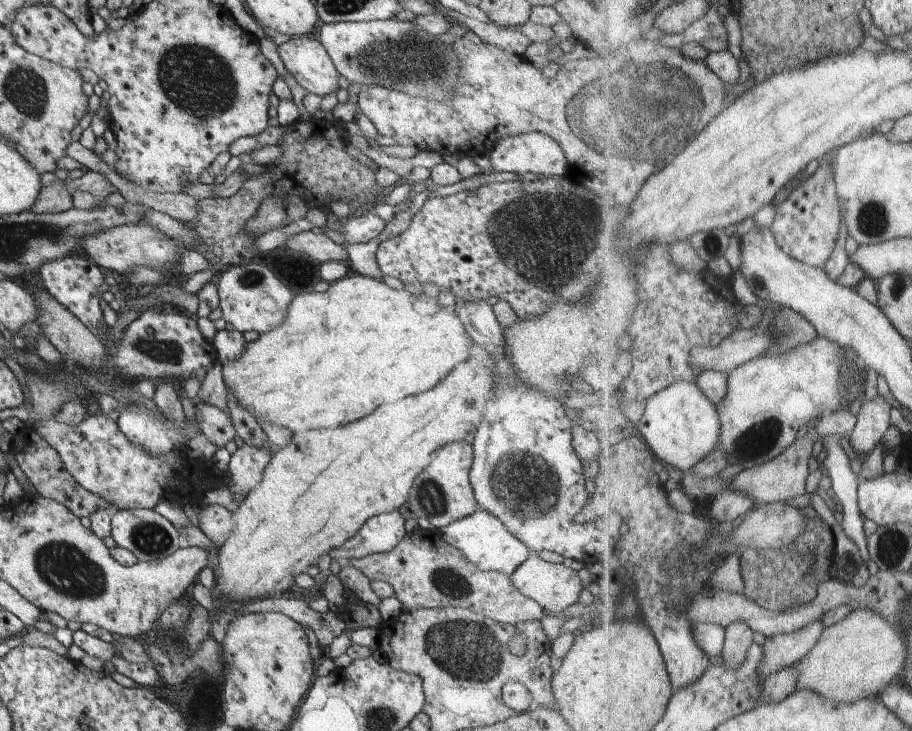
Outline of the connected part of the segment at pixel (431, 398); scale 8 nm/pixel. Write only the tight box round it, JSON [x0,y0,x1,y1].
[213,346,496,604]

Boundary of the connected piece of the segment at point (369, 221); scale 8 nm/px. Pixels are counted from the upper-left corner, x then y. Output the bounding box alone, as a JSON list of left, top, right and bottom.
[340,213,386,244]

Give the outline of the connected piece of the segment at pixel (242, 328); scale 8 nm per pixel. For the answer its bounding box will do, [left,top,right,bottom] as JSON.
[217,262,295,332]

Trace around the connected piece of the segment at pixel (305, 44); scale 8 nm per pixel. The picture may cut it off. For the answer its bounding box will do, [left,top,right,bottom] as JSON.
[278,36,338,96]

